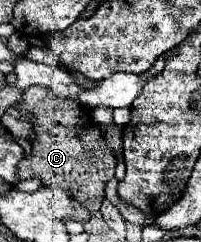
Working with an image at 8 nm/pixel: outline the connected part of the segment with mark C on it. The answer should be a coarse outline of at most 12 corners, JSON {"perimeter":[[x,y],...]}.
{"perimeter":[[43,86],[17,106],[33,122],[19,178],[59,186],[93,216],[115,176],[107,138],[89,152],[79,134],[93,110]]}

